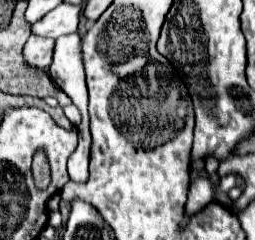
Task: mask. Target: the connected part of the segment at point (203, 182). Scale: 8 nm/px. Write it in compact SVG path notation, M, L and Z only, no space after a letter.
M196 179L190 183L188 203L184 207L184 217L194 217L212 201L212 183L208 179Z

